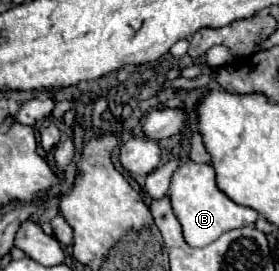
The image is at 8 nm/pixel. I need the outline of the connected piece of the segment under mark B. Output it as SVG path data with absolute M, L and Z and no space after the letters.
M182 162L170 180L170 204L176 214L176 218L182 224L184 240L190 246L204 248L216 238L220 238L224 232L234 228L244 228L256 222L258 212L252 208L244 208L236 202L232 202L222 190L216 188L216 174L210 164L196 164L196 162Z

